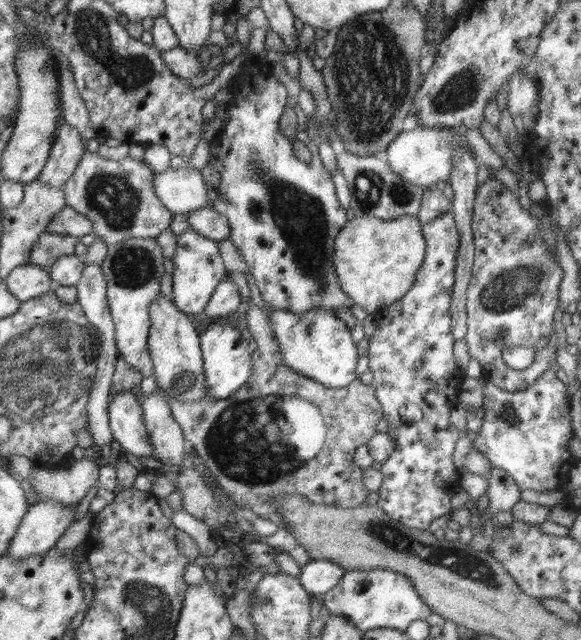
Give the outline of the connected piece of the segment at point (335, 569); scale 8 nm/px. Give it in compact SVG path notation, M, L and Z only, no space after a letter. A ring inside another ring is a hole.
M313 560L300 567L298 580L312 597L332 590L346 572L340 565L327 560Z

